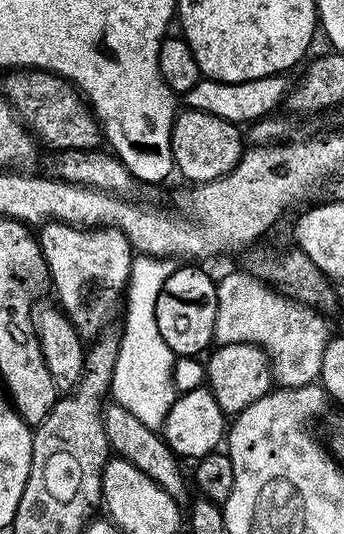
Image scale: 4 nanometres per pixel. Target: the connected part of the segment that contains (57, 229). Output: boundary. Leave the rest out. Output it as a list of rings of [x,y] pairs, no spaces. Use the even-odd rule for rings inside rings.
[[[45,221],[39,227],[38,243],[41,259],[52,278],[54,290],[58,296],[57,303],[67,316],[78,335],[84,340],[94,340],[106,329],[111,327],[110,322],[117,316],[127,289],[134,249],[124,234],[117,228],[101,226],[92,229],[79,229],[72,224],[60,221]]]

